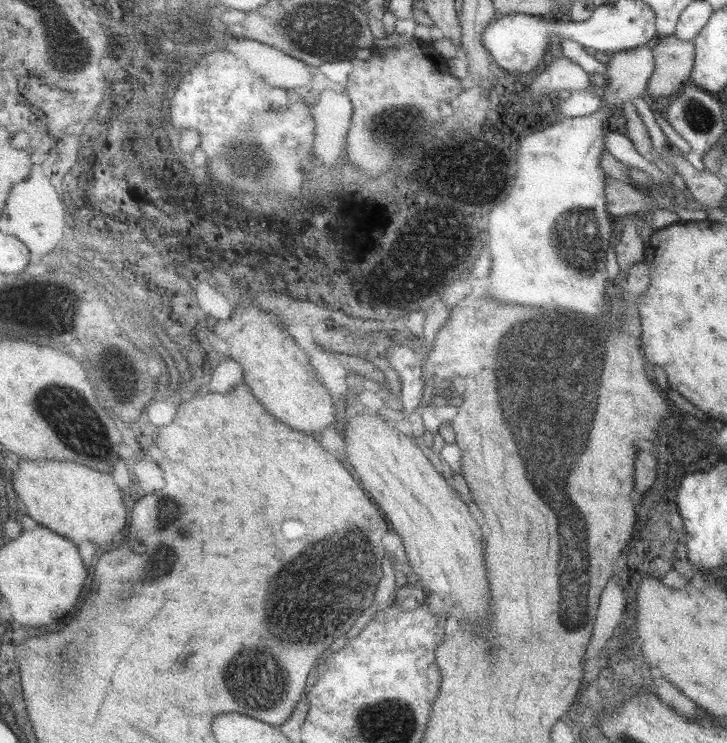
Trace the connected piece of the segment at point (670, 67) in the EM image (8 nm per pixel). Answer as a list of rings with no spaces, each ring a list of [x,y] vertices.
[[[675,35],[658,37],[650,44],[654,68],[647,80],[645,96],[674,96],[690,77],[695,47],[693,41],[679,40]]]

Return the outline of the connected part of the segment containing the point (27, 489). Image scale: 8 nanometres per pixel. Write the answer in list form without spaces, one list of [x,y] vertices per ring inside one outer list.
[[[19,459],[19,470],[15,470],[15,492],[21,498],[28,516],[38,525],[43,525],[61,536],[73,540],[77,546],[85,540],[94,544],[113,544],[115,536],[127,526],[127,508],[123,502],[123,494],[115,484],[113,474],[103,474],[101,470],[81,466],[75,462],[55,462],[55,460],[25,460]]]

